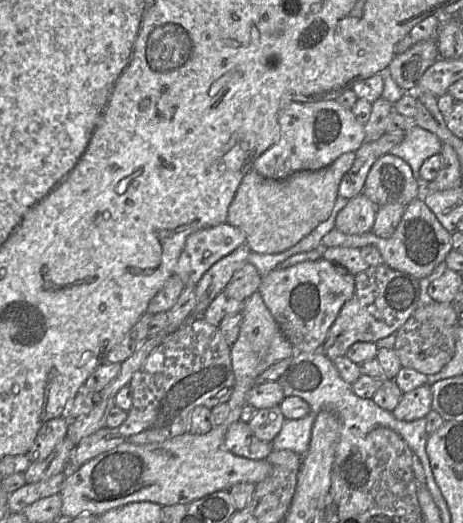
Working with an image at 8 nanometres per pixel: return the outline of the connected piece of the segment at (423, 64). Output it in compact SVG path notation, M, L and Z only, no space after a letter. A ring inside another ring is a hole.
M435 39L422 40L415 43L404 53L395 55L388 65L386 73L403 92L413 92L419 79L438 58L437 41Z

